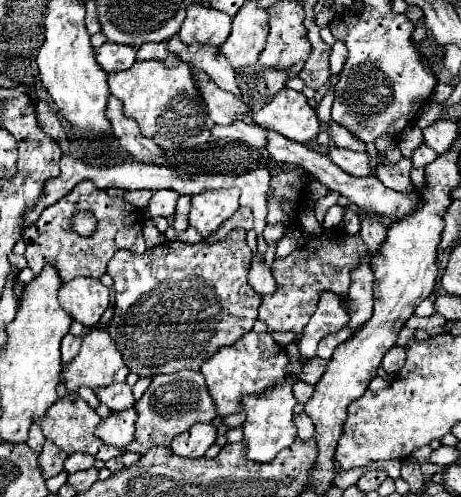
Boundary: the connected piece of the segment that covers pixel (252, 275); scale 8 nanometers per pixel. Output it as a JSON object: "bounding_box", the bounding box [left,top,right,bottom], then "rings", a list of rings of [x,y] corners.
{"bounding_box":[247,252,275,294],"rings":[[[255,252],[253,260],[251,260],[247,280],[249,280],[249,286],[259,294],[273,294],[275,292],[275,280],[273,280],[271,270],[265,266],[265,260],[259,252]]]}

